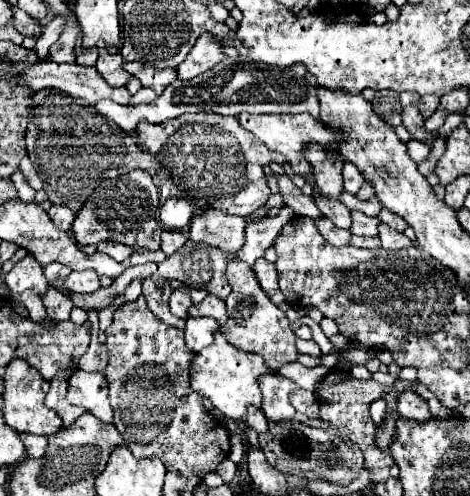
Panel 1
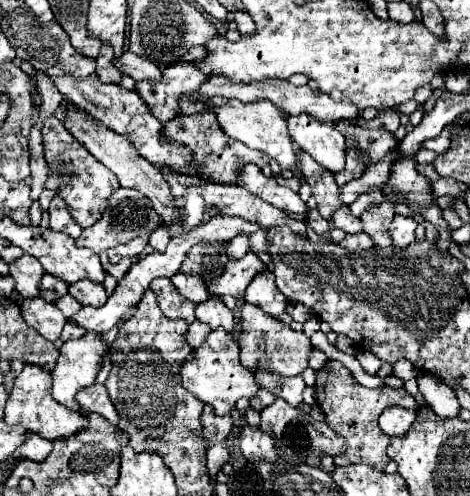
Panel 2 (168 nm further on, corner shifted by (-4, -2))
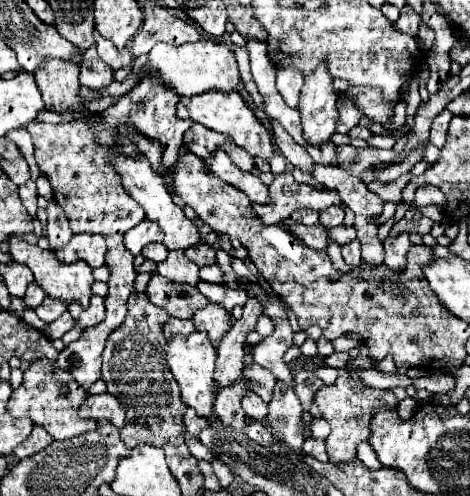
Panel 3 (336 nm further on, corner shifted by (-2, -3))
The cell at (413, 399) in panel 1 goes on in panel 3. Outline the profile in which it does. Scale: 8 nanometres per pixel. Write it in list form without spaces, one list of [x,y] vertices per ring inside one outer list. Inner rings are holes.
[[[348,375],[338,377],[338,381],[334,385],[322,385],[314,397],[316,397],[314,403],[324,413],[324,419],[332,425],[332,433],[328,435],[326,445],[328,445],[330,461],[336,461],[336,463],[352,461],[356,457],[356,445],[360,441],[368,439],[370,419],[378,407],[382,407],[382,405],[396,407],[398,405],[392,391],[378,391],[372,387],[364,387],[362,383],[356,383],[354,379],[350,379]]]

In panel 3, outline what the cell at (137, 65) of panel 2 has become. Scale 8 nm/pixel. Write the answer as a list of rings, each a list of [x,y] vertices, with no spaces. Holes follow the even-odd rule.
[[[94,31],[94,39],[96,39],[98,57],[100,57],[108,67],[112,67],[114,71],[116,71],[116,69],[122,69],[122,67],[126,67],[126,65],[132,63],[134,57],[132,57],[130,51],[126,51],[126,49],[116,49],[110,41],[102,41],[102,37],[100,37],[98,31]]]

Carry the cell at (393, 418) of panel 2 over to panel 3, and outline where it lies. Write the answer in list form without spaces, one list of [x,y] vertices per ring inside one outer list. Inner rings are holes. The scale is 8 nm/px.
[[[406,397],[404,401],[400,401],[398,403],[398,413],[400,413],[400,419],[402,421],[406,421],[406,419],[410,419],[412,417],[412,413],[414,413],[414,409],[416,409],[416,401],[414,399],[410,399],[410,397]]]

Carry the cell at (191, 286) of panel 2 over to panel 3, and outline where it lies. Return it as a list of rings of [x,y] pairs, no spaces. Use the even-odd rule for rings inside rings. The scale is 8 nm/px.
[[[170,251],[166,261],[158,263],[158,273],[176,283],[198,285],[198,265],[186,259],[184,251]]]

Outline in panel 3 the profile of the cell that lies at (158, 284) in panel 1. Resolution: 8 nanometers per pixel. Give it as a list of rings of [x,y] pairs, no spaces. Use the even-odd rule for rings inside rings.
[[[158,273],[152,275],[146,287],[146,295],[152,305],[164,309],[170,317],[176,319],[190,319],[194,311],[208,305],[206,297],[202,297],[202,293],[198,293],[196,287],[166,281],[166,277]]]

